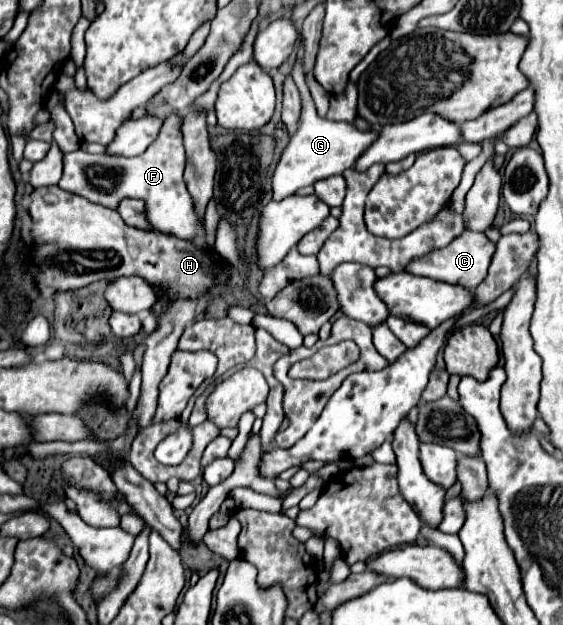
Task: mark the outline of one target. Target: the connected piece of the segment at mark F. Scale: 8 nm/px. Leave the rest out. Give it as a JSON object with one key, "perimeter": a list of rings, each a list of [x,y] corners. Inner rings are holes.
{"perimeter":[[[170,115],[156,141],[136,157],[108,157],[108,155],[90,155],[82,149],[66,153],[64,161],[64,173],[58,183],[60,189],[80,195],[88,199],[90,203],[100,203],[104,207],[116,209],[116,203],[124,197],[142,199],[146,203],[146,219],[152,227],[172,233],[180,239],[190,239],[196,243],[206,241],[206,229],[204,219],[200,219],[196,211],[196,203],[182,179],[184,165],[186,165],[186,153],[182,145],[182,131],[180,131],[180,117]]]}

